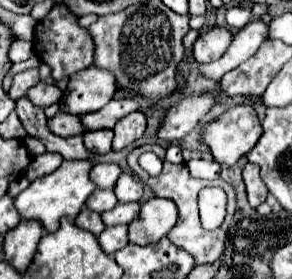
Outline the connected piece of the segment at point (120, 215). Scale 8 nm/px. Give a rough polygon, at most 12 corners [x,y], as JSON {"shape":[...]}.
{"shape":[[119,203],[103,213],[103,223],[129,225],[139,215],[139,203]]}

